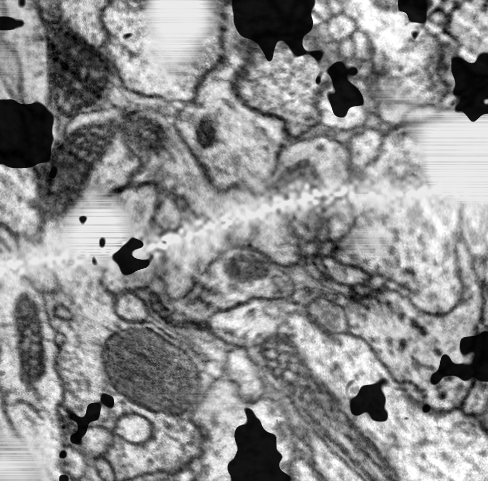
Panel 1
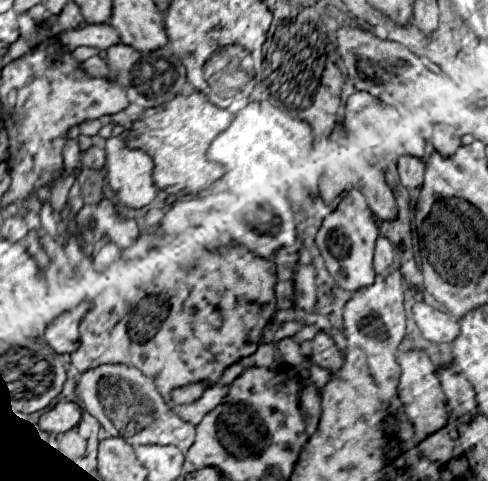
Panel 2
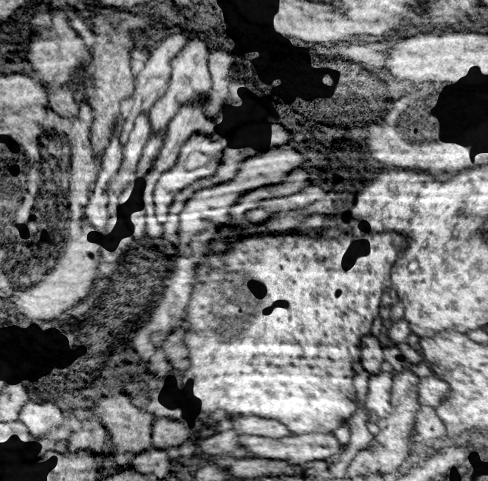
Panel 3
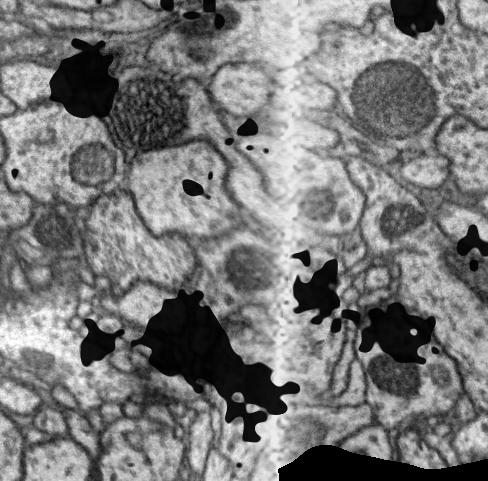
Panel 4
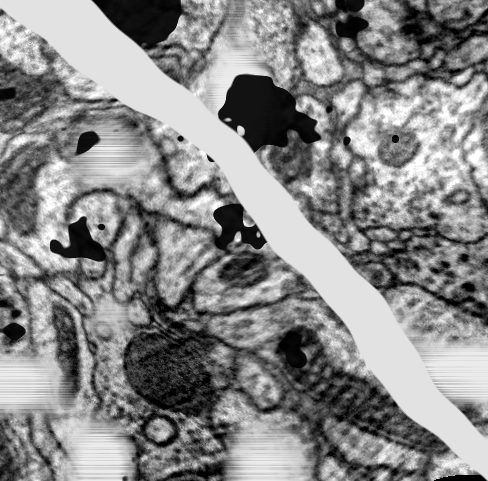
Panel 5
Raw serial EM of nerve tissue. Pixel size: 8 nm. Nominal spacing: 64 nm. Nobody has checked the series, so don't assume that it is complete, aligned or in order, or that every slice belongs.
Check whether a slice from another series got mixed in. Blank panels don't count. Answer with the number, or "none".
3

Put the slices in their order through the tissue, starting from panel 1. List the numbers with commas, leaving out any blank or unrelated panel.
1, 5, 4, 2

